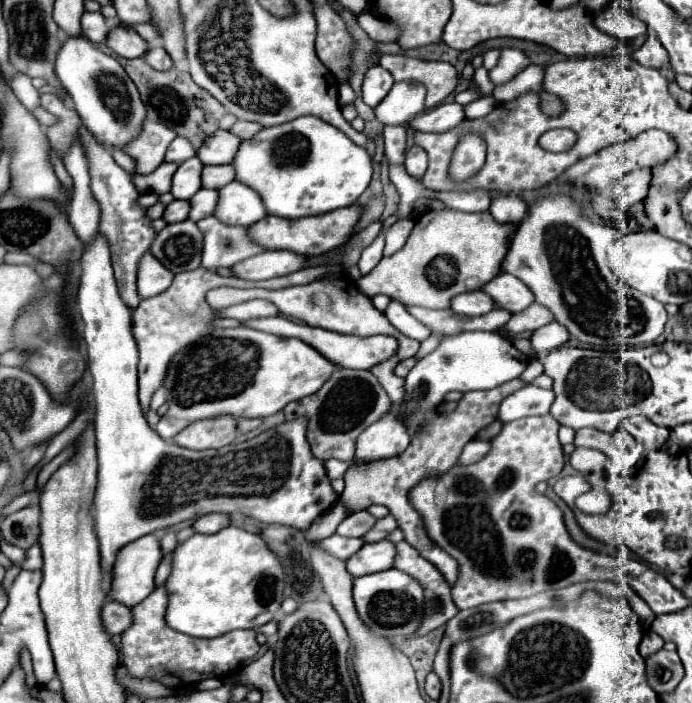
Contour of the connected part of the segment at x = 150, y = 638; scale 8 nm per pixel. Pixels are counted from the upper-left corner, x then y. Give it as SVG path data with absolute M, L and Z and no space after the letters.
M160 587L142 603L132 607L132 625L122 633L122 665L134 677L150 677L168 687L178 687L188 681L202 681L206 677L228 677L236 673L248 659L252 659L260 645L256 631L232 631L216 639L196 639L170 629L164 621L166 589Z

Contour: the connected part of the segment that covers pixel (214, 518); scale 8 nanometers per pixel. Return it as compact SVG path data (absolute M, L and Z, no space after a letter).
M210 513L210 515L198 517L198 519L194 521L192 529L194 529L196 533L200 533L200 535L212 535L212 533L216 533L216 531L228 527L228 525L230 525L228 515L224 515L224 513Z

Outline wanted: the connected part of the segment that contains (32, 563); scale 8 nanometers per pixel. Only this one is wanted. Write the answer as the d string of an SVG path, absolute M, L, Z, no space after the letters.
M32 545L26 551L26 561L22 563L22 569L40 569L42 567L42 551L40 545Z

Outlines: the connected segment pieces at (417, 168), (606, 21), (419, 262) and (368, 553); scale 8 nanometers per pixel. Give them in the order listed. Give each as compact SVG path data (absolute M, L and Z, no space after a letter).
M418 145L410 147L408 153L406 153L406 161L404 161L404 167L408 171L408 175L412 177L422 177L428 169L428 155L424 149L420 149Z
M604 9L600 13L596 13L596 19L594 19L596 27L602 29L604 33L608 35L614 35L618 39L634 39L638 35L644 35L646 33L646 25L644 21L632 17L630 13L626 13L624 9Z
M426 211L416 217L406 245L394 255L382 257L380 263L358 281L358 287L368 297L382 293L402 305L418 303L428 309L448 309L454 295L480 289L500 273L500 263L508 251L508 235L514 235L516 229L516 223L498 223L488 211Z
M390 541L366 543L364 549L360 549L360 553L354 553L346 561L346 569L354 577L360 577L364 573L378 573L378 571L392 567L394 555L396 555L394 543L390 543Z

